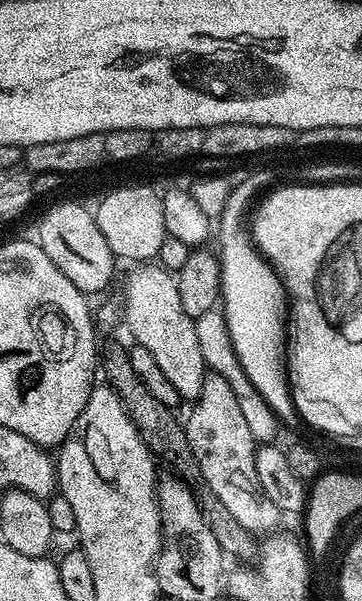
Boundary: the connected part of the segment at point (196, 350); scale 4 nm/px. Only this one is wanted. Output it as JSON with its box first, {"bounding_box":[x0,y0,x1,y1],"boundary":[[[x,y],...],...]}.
{"bounding_box":[125,264,207,400],"boundary":[[[141,264],[130,270],[133,271],[125,290],[125,322],[133,333],[132,341],[155,356],[155,364],[159,364],[163,376],[171,380],[182,400],[195,400],[203,388],[207,367],[196,321],[183,312],[176,277],[160,264]]]}

